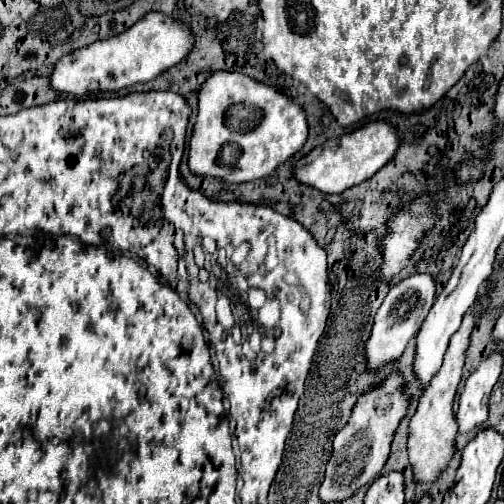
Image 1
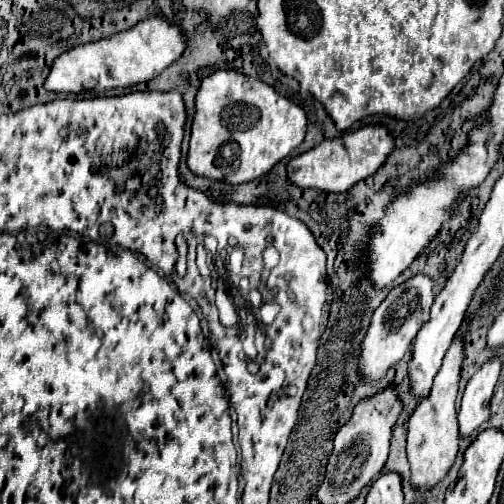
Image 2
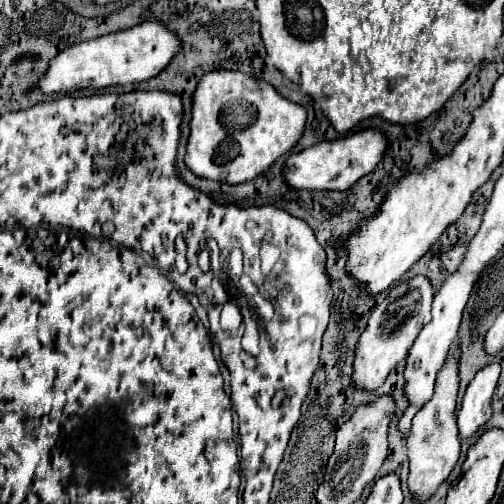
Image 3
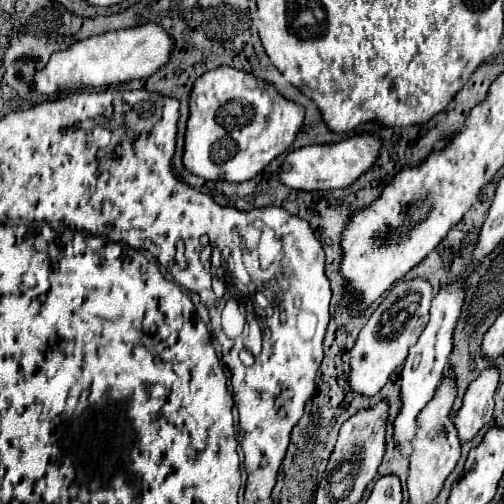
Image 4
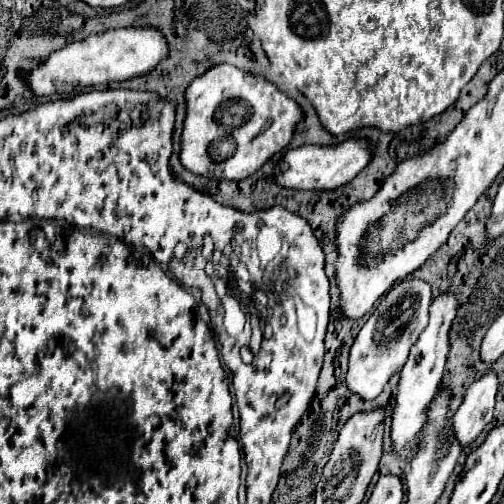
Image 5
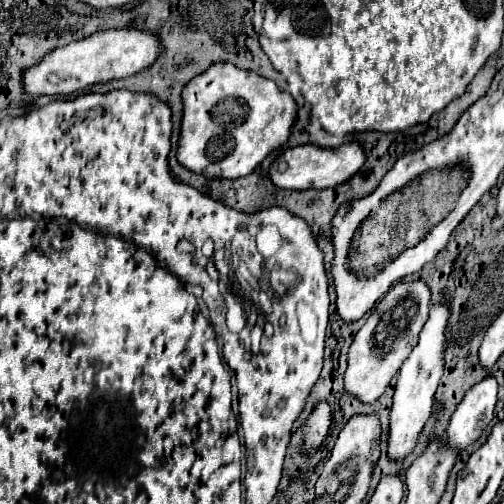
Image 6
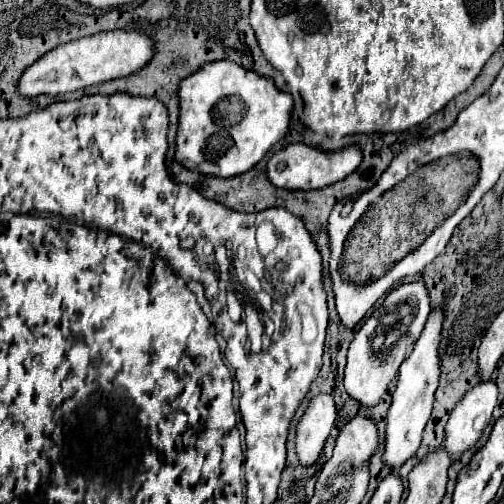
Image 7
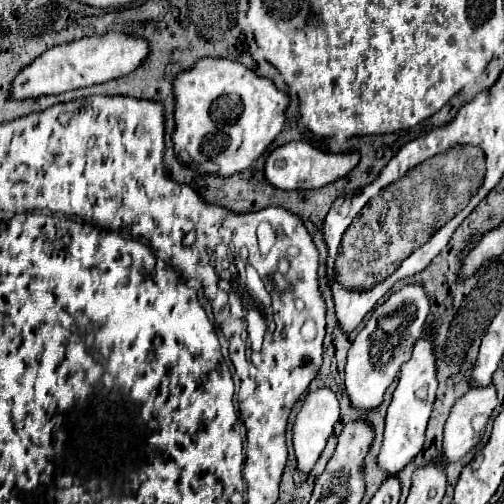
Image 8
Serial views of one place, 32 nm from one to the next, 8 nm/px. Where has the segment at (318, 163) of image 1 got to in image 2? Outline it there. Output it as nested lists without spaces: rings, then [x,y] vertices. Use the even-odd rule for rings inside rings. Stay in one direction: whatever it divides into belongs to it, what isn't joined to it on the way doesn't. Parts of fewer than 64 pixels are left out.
[[[364,126],[334,140],[324,140],[308,152],[288,162],[288,180],[298,188],[316,188],[322,192],[346,192],[368,178],[392,152],[392,134],[384,126]]]

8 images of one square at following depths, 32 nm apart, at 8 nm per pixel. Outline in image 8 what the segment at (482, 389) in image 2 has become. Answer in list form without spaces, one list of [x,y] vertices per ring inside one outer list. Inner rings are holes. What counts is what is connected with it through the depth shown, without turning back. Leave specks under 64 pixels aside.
[[[494,386],[468,390],[450,410],[444,426],[442,454],[448,462],[464,458],[480,440],[486,422],[498,404]]]

